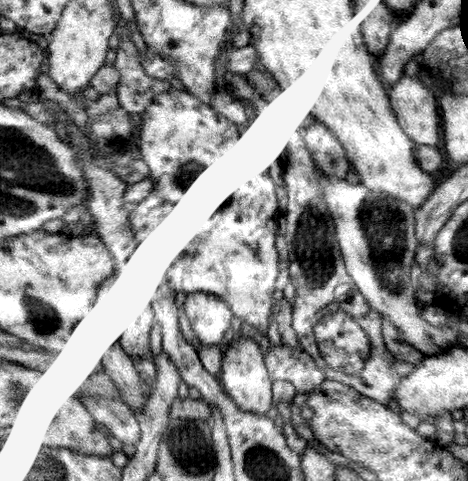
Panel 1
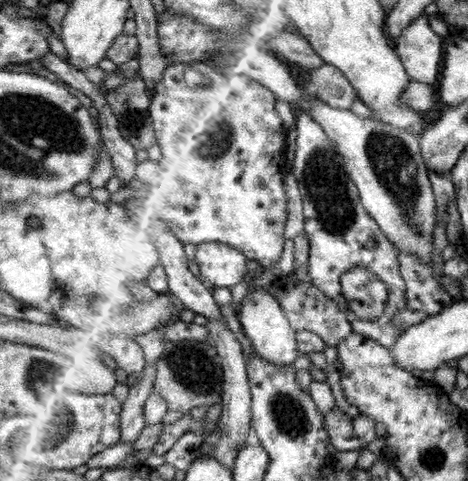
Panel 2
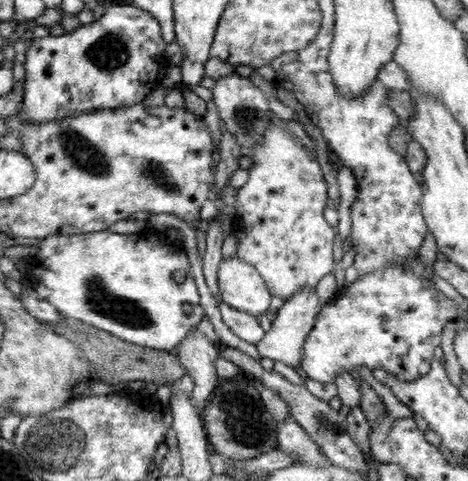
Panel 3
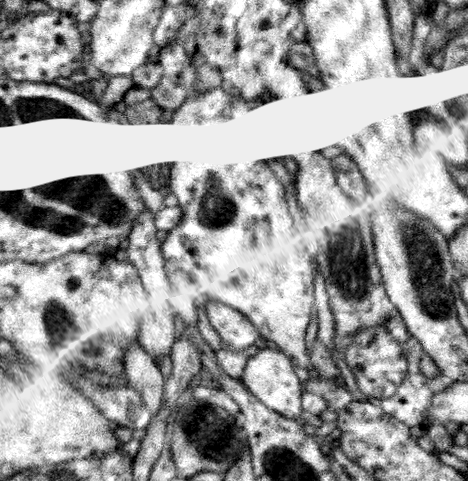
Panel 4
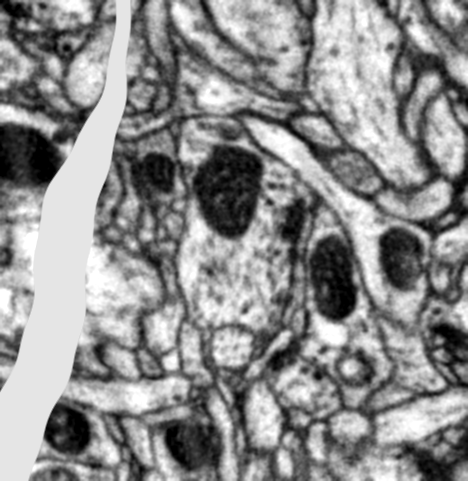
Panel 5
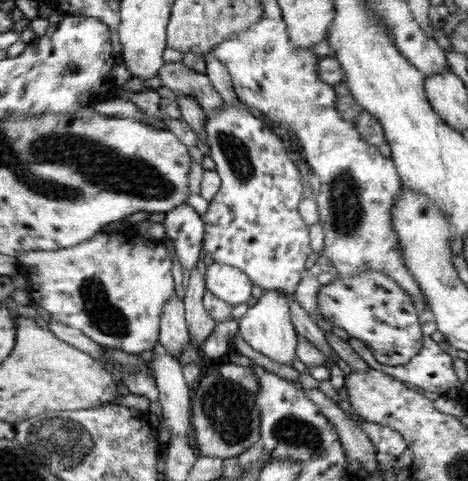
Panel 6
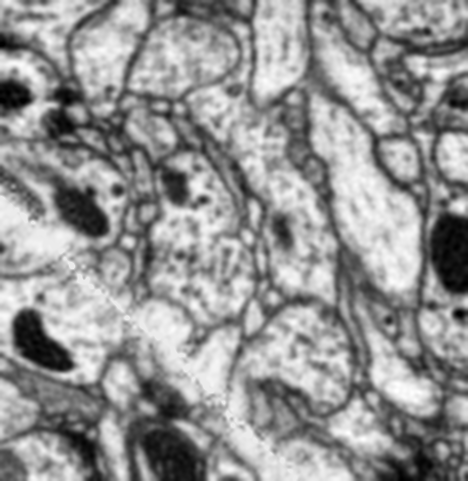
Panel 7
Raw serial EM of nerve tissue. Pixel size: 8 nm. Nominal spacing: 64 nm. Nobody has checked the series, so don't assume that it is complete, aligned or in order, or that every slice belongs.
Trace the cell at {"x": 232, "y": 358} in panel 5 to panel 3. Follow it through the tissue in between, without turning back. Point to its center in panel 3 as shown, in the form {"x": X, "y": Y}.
{"x": 238, "y": 284}

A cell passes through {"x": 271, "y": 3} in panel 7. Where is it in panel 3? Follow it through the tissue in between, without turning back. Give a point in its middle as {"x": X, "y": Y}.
{"x": 367, "y": 28}

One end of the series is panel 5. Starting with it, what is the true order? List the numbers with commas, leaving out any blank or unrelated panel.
5, 2, 1, 4, 6, 7, 3

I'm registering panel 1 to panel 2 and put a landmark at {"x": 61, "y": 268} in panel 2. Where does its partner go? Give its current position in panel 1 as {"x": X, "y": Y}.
{"x": 43, "y": 296}

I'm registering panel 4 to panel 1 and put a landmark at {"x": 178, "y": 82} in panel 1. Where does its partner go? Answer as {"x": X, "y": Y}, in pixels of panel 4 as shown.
{"x": 218, "y": 75}

